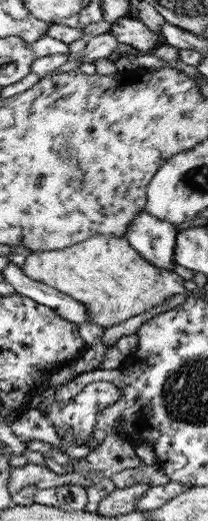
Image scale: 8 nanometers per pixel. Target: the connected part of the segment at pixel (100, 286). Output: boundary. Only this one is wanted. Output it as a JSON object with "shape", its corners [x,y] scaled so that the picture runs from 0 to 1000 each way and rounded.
{"shape":[[[462,449],[308,478],[149,484],[120,493],[101,514],[144,536],[216,543],[399,582],[418,589],[413,597],[433,601],[423,620],[452,620],[500,631],[712,599],[822,566],[899,557],[885,553],[889,537],[837,518],[784,518],[712,505],[596,453],[558,455],[538,449]]]}

